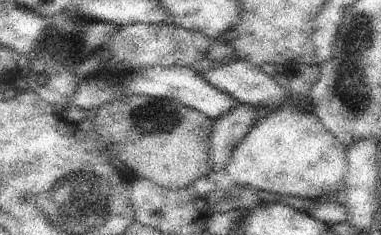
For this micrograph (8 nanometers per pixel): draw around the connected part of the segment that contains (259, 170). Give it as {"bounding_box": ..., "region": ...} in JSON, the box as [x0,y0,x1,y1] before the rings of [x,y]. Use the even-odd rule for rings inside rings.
{"bounding_box":[224,63,347,199],"region":[[[316,63],[311,67],[299,67],[299,73],[291,77],[289,103],[259,119],[237,143],[225,167],[224,179],[238,187],[248,185],[279,195],[337,199],[339,191],[346,186],[347,150],[317,115],[307,109],[313,105],[309,94],[320,73],[321,67]]]}

